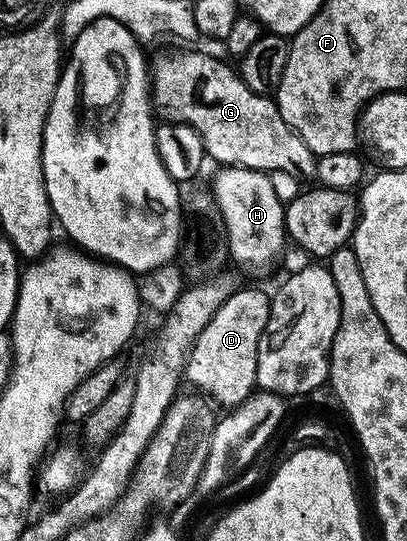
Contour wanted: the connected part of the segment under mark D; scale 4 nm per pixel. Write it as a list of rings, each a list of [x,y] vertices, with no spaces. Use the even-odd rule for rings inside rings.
[[[235,289],[228,296],[228,300],[224,300],[224,304],[220,304],[216,316],[212,316],[212,320],[208,320],[204,332],[200,332],[196,344],[190,349],[184,371],[185,381],[187,383],[190,381],[198,389],[195,391],[201,392],[207,399],[213,400],[215,403],[218,401],[222,408],[239,406],[249,394],[255,393],[258,345],[268,324],[270,300],[271,295],[265,294],[262,290]]]

